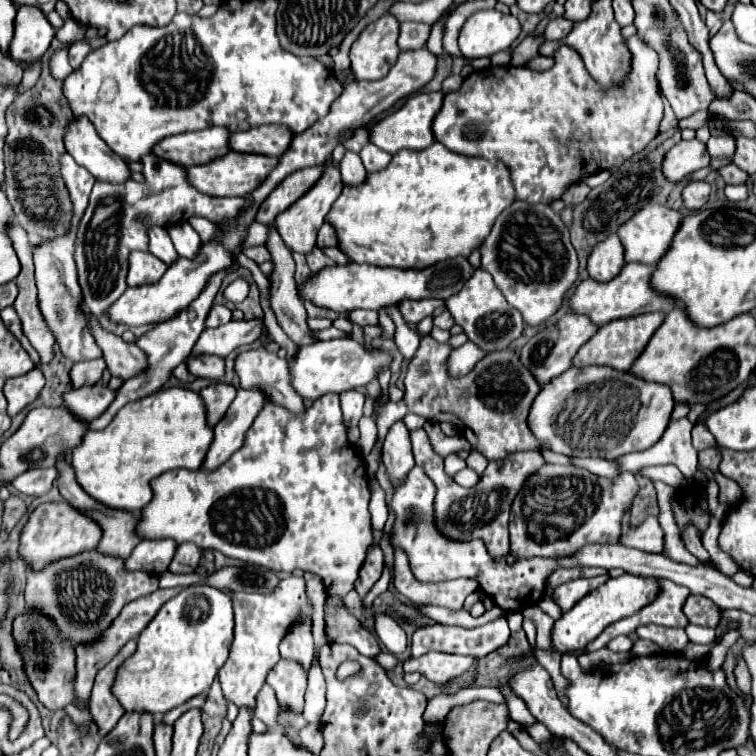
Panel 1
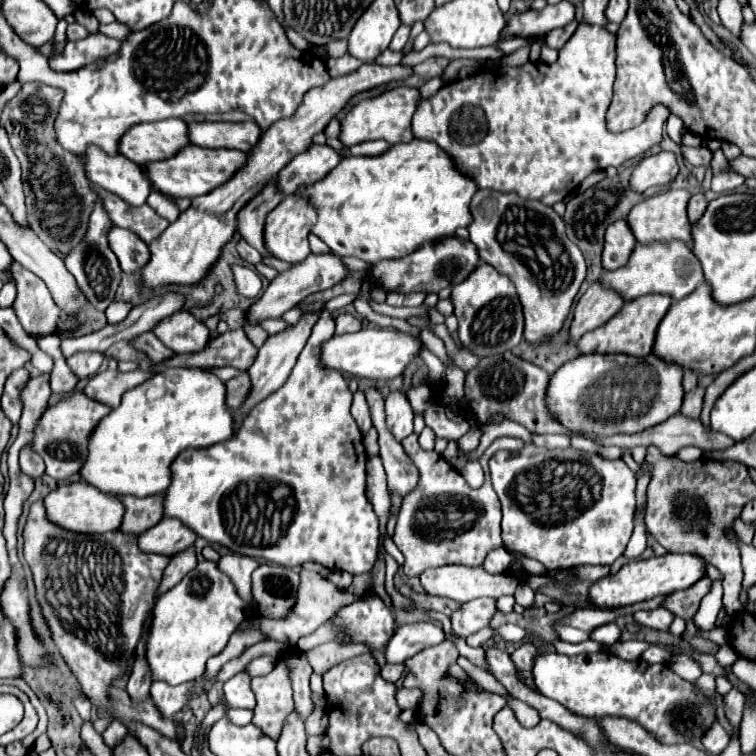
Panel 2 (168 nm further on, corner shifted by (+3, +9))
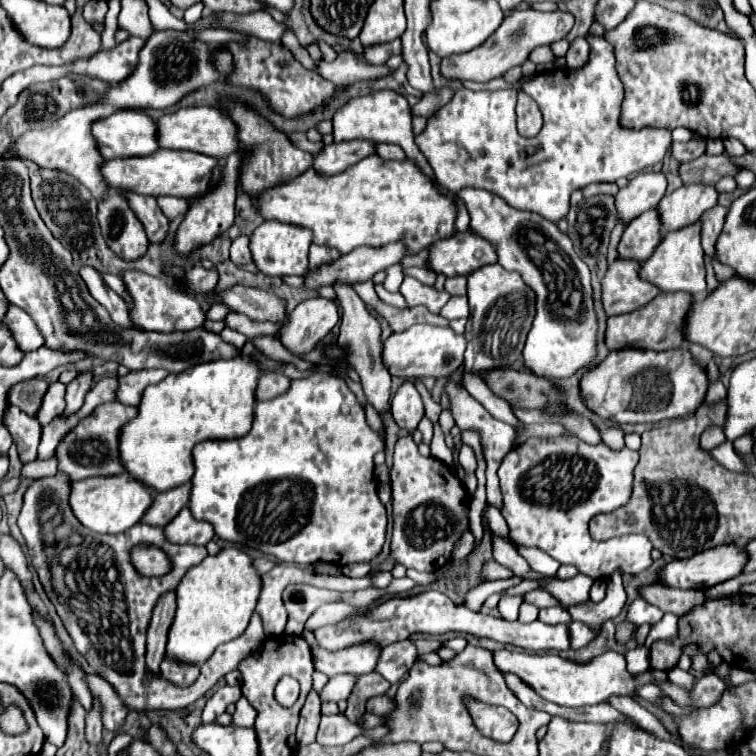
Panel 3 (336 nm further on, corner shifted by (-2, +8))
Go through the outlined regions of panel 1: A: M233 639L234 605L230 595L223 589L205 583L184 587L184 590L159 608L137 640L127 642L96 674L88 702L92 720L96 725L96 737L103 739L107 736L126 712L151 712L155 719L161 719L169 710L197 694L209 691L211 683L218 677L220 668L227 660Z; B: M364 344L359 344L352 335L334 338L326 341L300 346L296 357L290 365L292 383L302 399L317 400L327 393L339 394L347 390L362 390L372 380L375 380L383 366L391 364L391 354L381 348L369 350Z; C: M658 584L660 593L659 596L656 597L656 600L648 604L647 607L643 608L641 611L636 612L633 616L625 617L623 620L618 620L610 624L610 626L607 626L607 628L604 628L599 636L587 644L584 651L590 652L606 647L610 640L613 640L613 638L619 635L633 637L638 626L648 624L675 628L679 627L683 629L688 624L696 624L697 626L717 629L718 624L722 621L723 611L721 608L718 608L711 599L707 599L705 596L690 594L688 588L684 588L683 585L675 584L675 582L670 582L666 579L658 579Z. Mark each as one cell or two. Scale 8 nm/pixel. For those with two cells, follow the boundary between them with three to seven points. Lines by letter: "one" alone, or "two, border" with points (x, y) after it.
A: two, border (137, 640), (135, 651), (118, 668), (117, 676), (111, 689), (113, 695), (126, 711)
B: one
C: two, border (690, 594), (682, 604), (682, 613), (688, 623)

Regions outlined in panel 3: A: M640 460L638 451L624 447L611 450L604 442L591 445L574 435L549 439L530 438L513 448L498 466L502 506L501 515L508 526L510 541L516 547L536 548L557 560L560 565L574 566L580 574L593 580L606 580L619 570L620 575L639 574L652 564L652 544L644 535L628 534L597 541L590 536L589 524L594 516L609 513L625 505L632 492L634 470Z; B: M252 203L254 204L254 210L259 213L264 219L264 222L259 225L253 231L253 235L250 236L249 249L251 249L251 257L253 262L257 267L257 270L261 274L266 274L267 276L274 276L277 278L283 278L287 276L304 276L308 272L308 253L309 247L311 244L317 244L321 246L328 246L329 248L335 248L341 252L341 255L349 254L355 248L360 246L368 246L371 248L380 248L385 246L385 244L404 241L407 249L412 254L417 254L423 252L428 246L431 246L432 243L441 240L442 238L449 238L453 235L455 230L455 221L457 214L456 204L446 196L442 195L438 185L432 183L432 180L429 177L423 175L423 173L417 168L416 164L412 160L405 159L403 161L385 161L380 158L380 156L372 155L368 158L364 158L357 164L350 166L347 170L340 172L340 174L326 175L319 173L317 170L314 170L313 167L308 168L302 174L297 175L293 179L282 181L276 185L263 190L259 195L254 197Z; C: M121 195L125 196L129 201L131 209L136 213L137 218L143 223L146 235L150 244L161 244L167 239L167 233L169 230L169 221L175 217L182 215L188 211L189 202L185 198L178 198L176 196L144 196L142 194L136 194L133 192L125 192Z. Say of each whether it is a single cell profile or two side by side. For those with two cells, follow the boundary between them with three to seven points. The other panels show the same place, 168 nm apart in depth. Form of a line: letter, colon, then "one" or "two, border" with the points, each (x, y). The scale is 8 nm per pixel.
A: one
B: two, border (264, 221), (276, 219), (284, 223), (305, 227), (311, 232), (312, 243)
C: two, border (156, 197), (155, 201), (158, 208), (169, 220)

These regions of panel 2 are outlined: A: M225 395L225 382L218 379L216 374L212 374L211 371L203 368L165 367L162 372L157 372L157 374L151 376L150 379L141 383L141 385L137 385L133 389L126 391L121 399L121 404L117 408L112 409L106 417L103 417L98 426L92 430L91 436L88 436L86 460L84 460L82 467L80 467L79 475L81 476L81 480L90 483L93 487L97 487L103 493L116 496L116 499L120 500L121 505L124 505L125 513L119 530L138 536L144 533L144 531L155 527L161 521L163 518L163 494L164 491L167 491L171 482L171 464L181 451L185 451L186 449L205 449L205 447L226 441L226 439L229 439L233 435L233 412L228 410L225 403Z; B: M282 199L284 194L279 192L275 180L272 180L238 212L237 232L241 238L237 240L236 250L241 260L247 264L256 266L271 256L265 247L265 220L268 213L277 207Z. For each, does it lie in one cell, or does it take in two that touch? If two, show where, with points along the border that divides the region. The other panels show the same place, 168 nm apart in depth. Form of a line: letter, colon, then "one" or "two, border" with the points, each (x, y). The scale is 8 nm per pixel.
A: two, border (162, 494), (140, 497), (134, 495), (116, 496)
B: two, border (240, 238), (243, 238), (253, 246), (263, 258)

